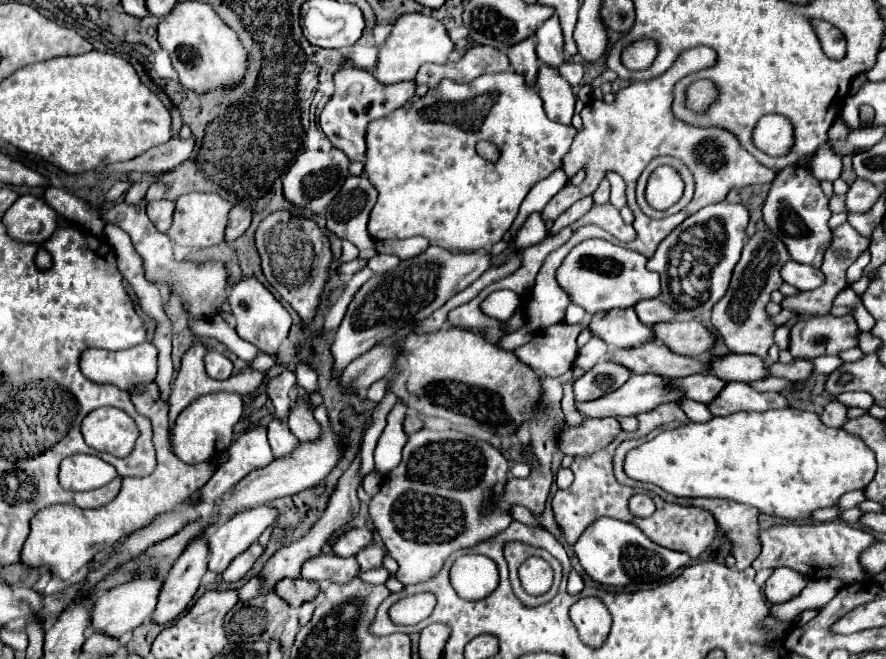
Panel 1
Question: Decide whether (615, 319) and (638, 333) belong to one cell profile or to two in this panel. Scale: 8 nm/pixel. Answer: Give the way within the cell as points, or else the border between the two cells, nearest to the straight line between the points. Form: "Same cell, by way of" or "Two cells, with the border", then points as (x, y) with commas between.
Same cell, by way of (624, 334)

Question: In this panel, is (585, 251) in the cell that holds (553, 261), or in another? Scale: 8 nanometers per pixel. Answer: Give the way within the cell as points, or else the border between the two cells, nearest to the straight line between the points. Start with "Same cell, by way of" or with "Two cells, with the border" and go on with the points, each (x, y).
Two cells, with the border (557, 281), (556, 272), (558, 272), (558, 268), (562, 265), (564, 258), (568, 256), (574, 246), (577, 246), (584, 240), (601, 239)

